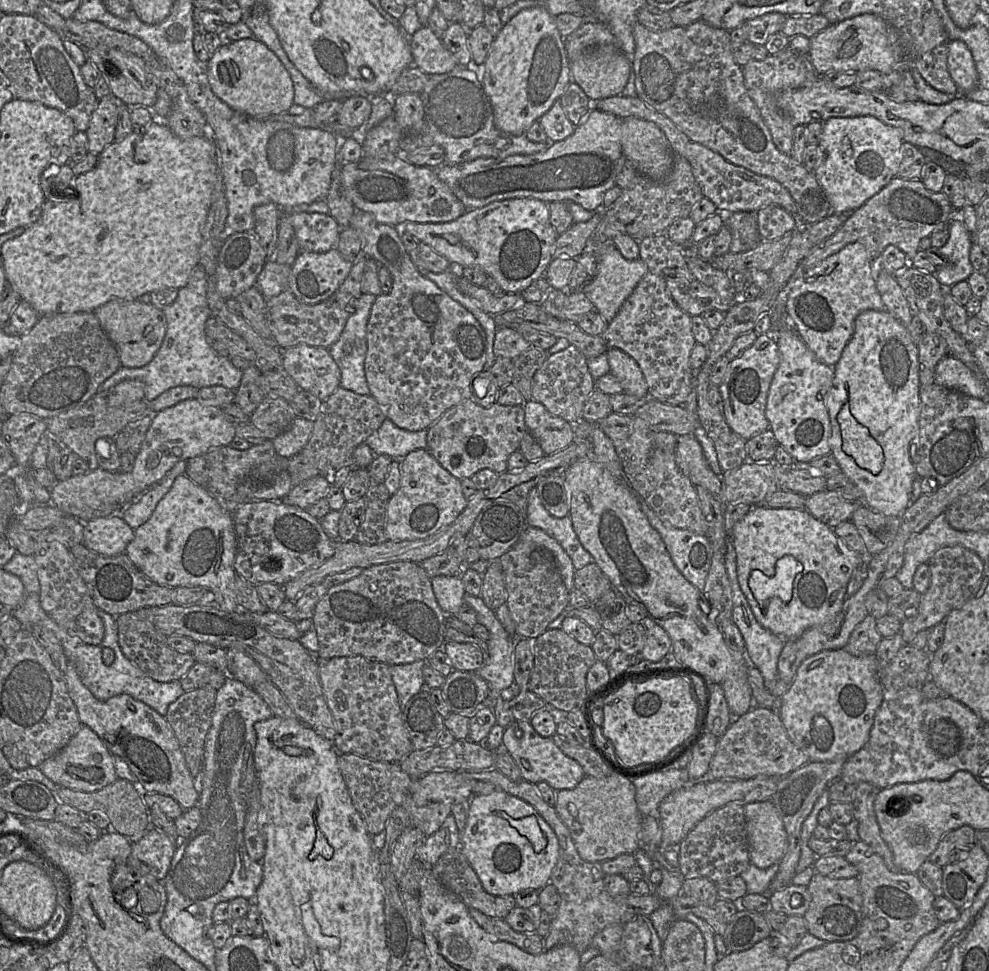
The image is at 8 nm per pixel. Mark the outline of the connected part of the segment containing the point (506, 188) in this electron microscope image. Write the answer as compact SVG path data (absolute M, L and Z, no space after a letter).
M593 109L575 128L572 135L559 142L550 142L548 149L543 152L531 155L513 155L504 159L478 158L456 165L443 164L435 168L435 172L467 210L482 208L495 201L535 198L546 203L572 201L586 210L596 212L603 206L605 192L616 185L616 176L626 159L621 147L622 124L622 118Z

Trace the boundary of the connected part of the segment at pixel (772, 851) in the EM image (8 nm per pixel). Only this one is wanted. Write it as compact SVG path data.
M770 800L744 805L750 863L766 869L779 861L787 849L787 833Z

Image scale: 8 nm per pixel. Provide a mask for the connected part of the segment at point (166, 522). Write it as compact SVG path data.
M183 474L176 477L148 521L134 530L134 539L127 545L125 553L151 581L171 588L202 586L214 592L221 610L238 612L242 609L237 602L235 588L236 551L237 539L232 513L225 511L212 495Z

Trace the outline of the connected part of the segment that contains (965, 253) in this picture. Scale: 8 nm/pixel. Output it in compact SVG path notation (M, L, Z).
M951 219L948 222L949 238L946 244L938 248L938 253L945 259L945 265L936 268L935 278L943 287L951 287L963 281L968 271L967 261L970 260L972 245L971 233L963 220Z

